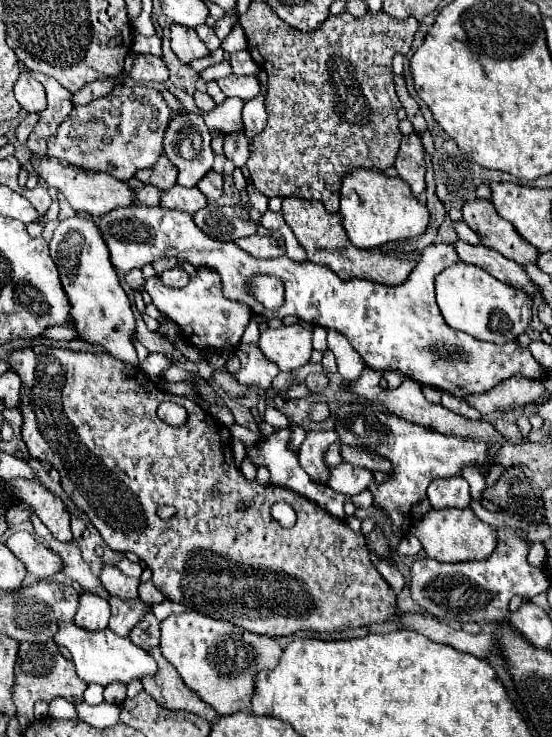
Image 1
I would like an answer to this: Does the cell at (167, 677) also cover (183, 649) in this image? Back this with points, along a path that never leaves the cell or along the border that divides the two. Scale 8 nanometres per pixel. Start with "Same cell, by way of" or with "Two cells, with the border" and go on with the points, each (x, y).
Two cells, with the border (159, 646), (162, 648), (164, 657), (176, 668), (182, 681), (223, 716)

